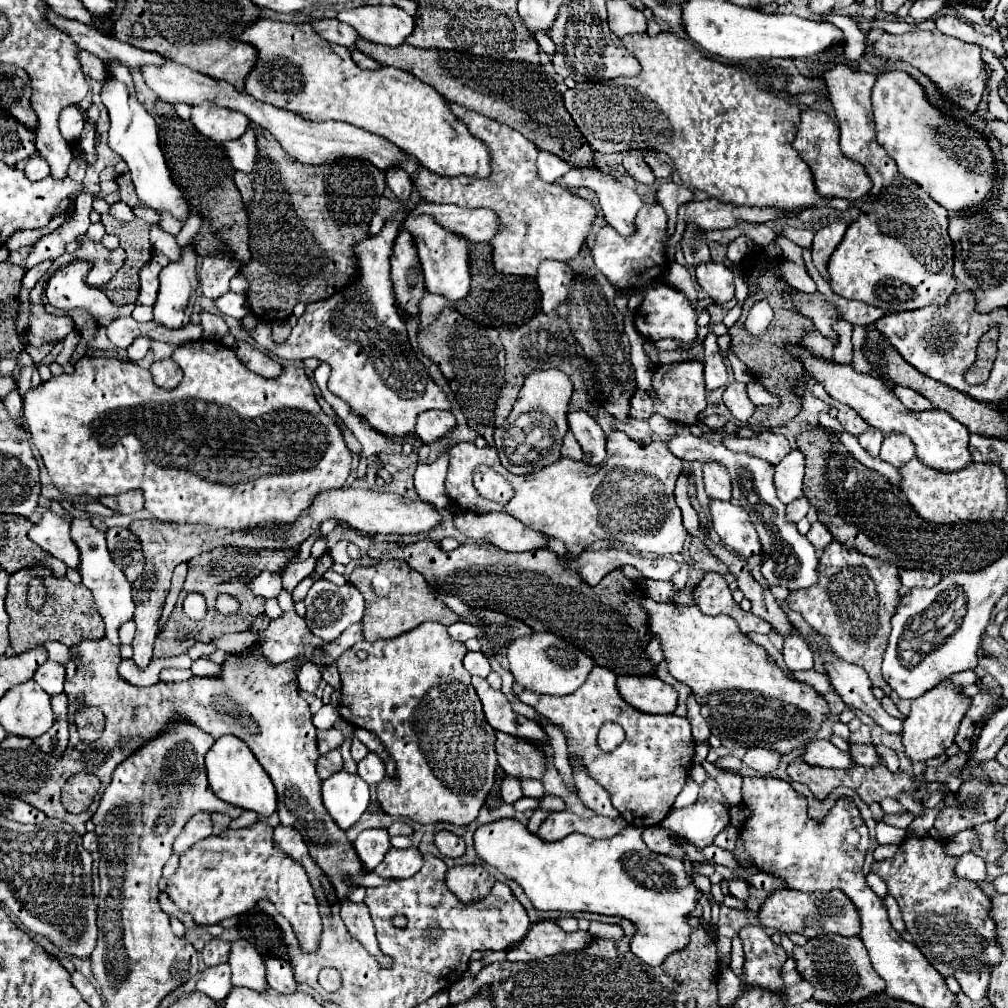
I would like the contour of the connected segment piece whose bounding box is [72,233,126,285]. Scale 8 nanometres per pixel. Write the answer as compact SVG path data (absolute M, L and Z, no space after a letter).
M88 233L80 235L76 241L82 243L82 251L80 251L80 257L76 253L76 257L72 257L72 259L88 259L88 263L92 263L90 283L94 281L96 285L104 285L106 281L110 281L114 277L114 273L122 267L124 259L126 259L126 253L120 247L106 249L100 241L92 241L88 237Z

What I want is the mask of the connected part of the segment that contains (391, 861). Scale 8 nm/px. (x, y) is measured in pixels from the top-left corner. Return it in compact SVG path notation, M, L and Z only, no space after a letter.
M414 847L390 849L384 861L376 867L376 875L384 879L408 879L422 867L422 853Z

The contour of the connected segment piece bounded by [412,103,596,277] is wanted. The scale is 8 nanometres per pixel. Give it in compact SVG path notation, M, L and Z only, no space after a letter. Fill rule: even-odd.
M448 105L452 113L468 127L468 131L486 143L494 175L490 175L490 179L444 177L418 165L418 171L412 175L412 183L416 185L418 195L432 203L456 203L468 209L488 207L496 211L500 227L494 239L490 239L490 245L494 269L498 273L534 277L540 261L544 259L570 261L586 241L586 235L596 217L592 203L580 199L556 183L542 183L536 171L538 149L522 133L470 109L464 109L462 105Z

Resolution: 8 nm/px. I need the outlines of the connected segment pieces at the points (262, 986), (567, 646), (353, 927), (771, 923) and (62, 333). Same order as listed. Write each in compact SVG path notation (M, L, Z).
M244 939L232 943L230 961L232 969L232 985L234 987L248 987L252 991L266 991L266 965L264 957L256 951L256 947Z
M530 633L518 637L508 647L508 661L514 681L520 683L524 689L546 693L546 695L570 695L574 693L588 677L594 667L594 661L578 651L572 643L556 637L554 633Z
M344 899L340 903L340 907L342 907L340 917L342 917L346 929L350 931L350 935L356 937L368 949L368 953L372 953L383 967L391 967L393 964L392 959L384 955L378 947L368 907L364 903L352 903L350 899Z
M794 889L774 891L760 907L760 921L764 927L772 927L782 933L800 933L806 939L814 939L818 935L842 935L842 937L858 937L860 935L860 915L854 903L842 891L830 893L804 893Z
M70 257L66 259L56 259L50 267L50 271L46 271L46 275L36 283L36 287L30 291L30 319L28 319L28 327L26 327L26 335L30 335L30 345L44 345L44 343L54 343L54 341L60 341L64 339L70 331L74 331L74 321L72 317L54 317L54 315L48 315L44 311L44 305L42 305L42 291L44 291L44 285L46 285L46 277L50 277L58 265L66 265L70 263Z

